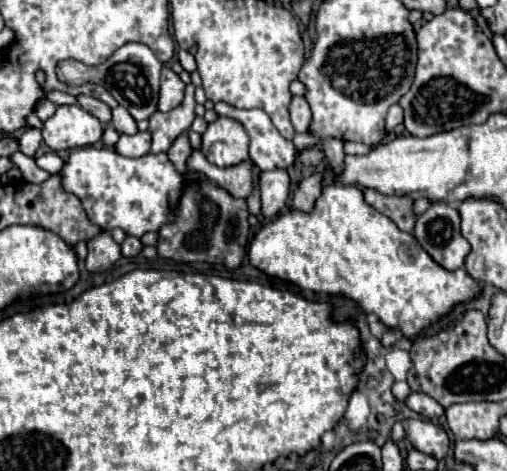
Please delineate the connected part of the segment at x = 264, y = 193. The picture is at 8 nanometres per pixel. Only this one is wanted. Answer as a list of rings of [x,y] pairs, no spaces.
[[[284,169],[274,171],[262,171],[260,175],[260,197],[262,197],[262,215],[264,217],[276,217],[286,201],[288,201],[288,189],[290,179]]]

